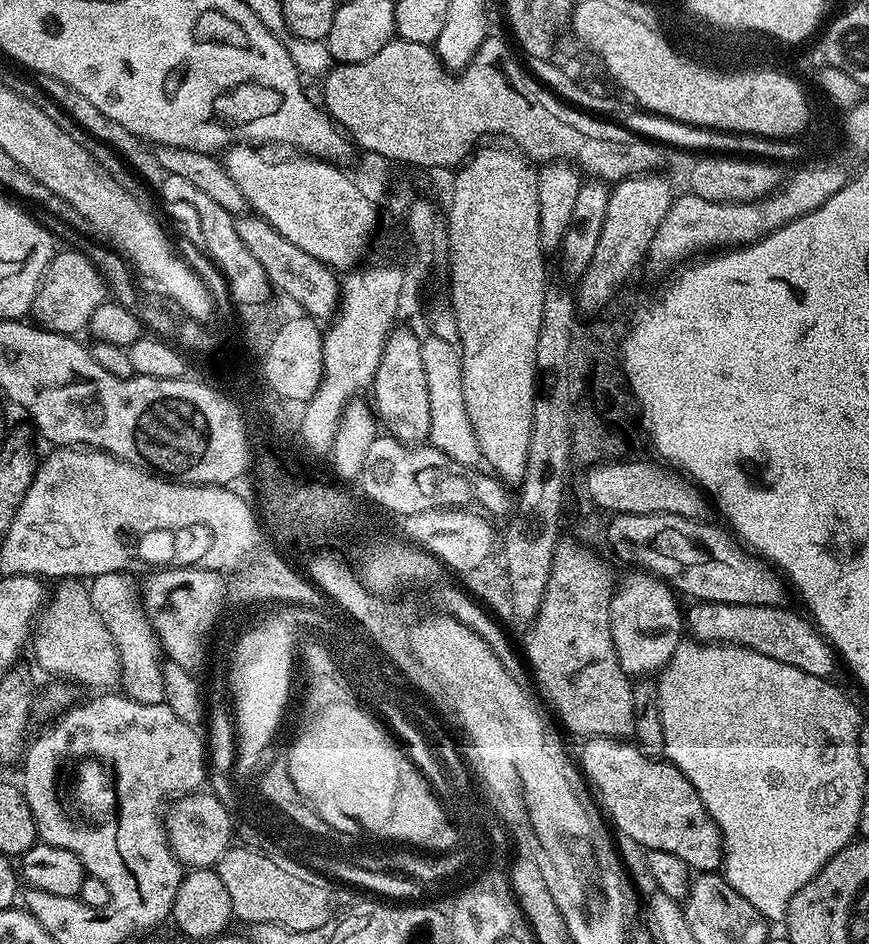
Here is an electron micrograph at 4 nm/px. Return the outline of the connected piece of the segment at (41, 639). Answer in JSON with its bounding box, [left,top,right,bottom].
[32,580,121,690]

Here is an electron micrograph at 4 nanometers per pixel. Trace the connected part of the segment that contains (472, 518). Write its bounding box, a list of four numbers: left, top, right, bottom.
[403,508,498,573]

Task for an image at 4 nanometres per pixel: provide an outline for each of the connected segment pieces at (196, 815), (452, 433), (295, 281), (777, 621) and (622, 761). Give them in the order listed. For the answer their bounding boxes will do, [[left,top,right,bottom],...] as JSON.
[[165,792,236,869],[422,335,480,466],[235,214,341,322],[686,602,838,677],[578,736,725,874]]

